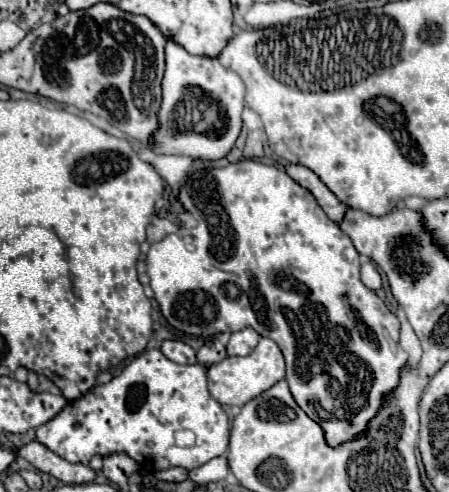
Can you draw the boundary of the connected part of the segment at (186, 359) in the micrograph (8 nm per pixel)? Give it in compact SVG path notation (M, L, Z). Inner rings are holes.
M164 341L162 343L162 353L170 361L180 363L180 365L194 365L194 363L198 363L194 349L190 345L186 345L186 343L180 343L180 341Z

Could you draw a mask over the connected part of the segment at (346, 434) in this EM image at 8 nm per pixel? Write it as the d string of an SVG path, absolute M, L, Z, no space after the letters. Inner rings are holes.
M242 159L238 163L230 163L220 169L206 169L206 171L196 171L188 177L188 181L180 187L178 201L186 211L192 213L192 217L198 221L196 227L186 229L180 225L176 233L166 235L162 241L156 241L150 245L150 251L146 255L146 273L150 277L150 287L154 291L156 301L160 303L160 313L164 319L180 333L194 335L194 337L214 337L218 333L234 333L244 327L252 327L258 331L262 337L272 337L272 341L278 343L282 355L286 357L286 381L290 385L290 393L294 401L300 405L300 409L316 421L324 429L324 439L330 447L338 447L346 441L364 437L368 433L368 423L378 415L378 411L384 405L384 399L388 393L392 393L398 383L400 383L400 371L408 363L408 353L400 347L398 335L400 335L400 323L398 317L376 297L374 291L370 291L362 281L360 281L360 255L356 257L356 249L352 245L352 239L342 233L342 229L328 219L328 215L320 209L312 193L308 189L296 185L286 171L254 161L254 159ZM202 215L212 215L212 233L208 229L208 223Z

